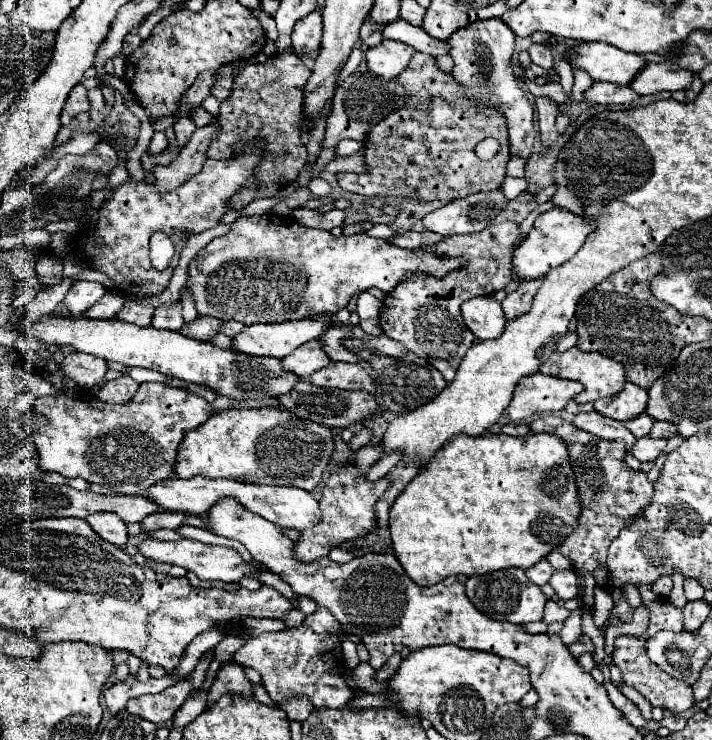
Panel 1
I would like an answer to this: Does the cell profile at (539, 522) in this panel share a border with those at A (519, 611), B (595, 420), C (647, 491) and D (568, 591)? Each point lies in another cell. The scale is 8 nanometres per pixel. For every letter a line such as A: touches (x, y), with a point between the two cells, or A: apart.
A: touches (497, 570)
B: apart
C: touches (574, 475)
D: apart

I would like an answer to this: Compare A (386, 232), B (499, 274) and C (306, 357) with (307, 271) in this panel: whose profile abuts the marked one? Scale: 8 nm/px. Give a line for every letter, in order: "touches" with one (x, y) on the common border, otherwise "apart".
A: touches (376, 237)
B: touches (433, 276)
C: apart

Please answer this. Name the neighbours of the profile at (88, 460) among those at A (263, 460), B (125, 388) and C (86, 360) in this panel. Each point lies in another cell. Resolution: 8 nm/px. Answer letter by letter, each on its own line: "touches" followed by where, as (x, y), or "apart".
A: touches (181, 440)
B: touches (115, 403)
C: touches (84, 387)

